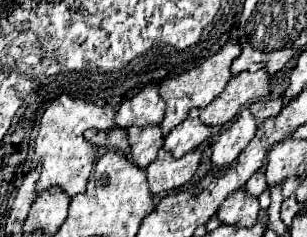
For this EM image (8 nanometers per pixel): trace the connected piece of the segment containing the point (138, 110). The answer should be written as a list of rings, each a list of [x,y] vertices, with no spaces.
[[[151,83],[119,107],[115,115],[117,119],[115,123],[117,127],[123,127],[123,129],[131,125],[137,125],[137,127],[143,127],[149,123],[159,125],[163,121],[163,113],[165,113],[165,101],[159,97],[157,85]]]

